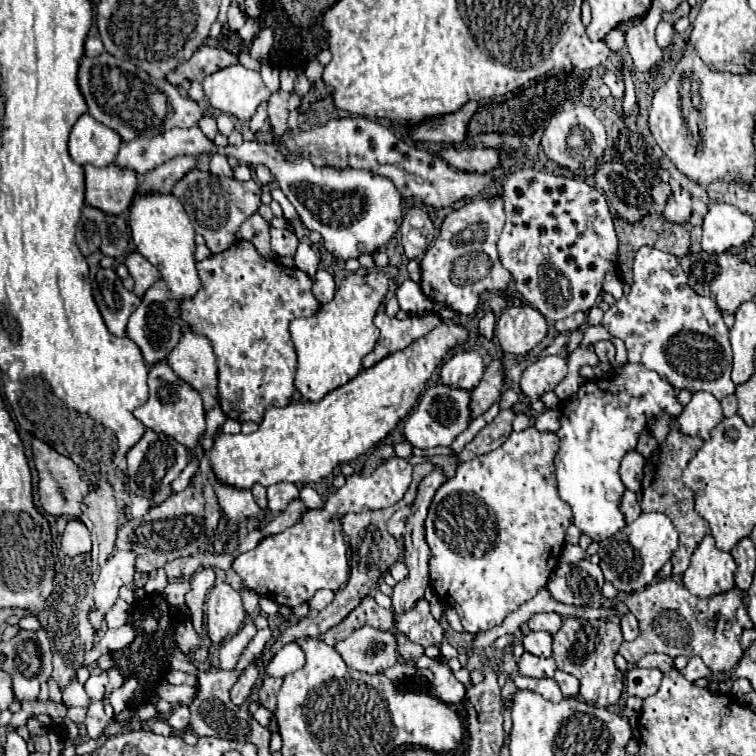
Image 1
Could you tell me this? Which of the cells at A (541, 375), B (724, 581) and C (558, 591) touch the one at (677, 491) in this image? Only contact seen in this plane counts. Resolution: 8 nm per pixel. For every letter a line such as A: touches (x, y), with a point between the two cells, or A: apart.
A: apart
B: touches (692, 554)
C: apart

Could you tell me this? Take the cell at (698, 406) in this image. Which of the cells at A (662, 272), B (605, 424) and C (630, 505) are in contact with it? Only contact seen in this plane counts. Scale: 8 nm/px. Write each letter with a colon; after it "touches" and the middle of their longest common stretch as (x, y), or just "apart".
A: touches (708, 393)
B: touches (680, 414)
C: apart

